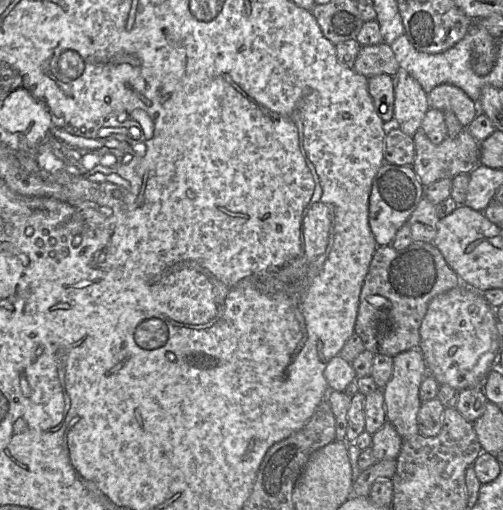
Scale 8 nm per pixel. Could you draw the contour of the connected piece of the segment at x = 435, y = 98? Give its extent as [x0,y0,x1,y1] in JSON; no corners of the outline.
[428,83,479,127]

